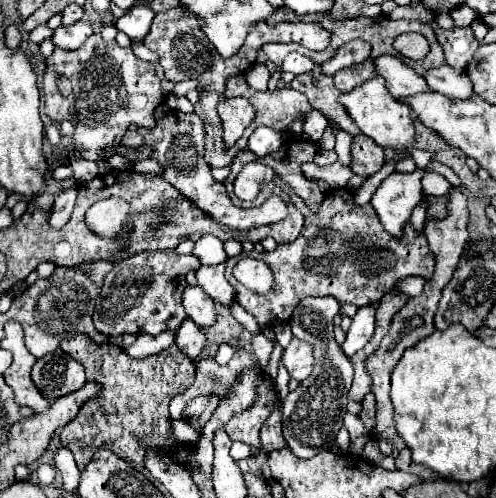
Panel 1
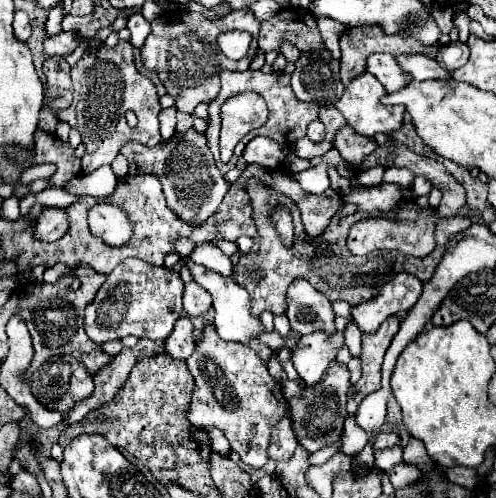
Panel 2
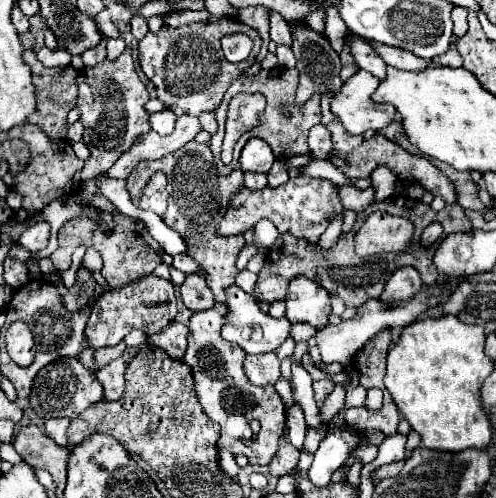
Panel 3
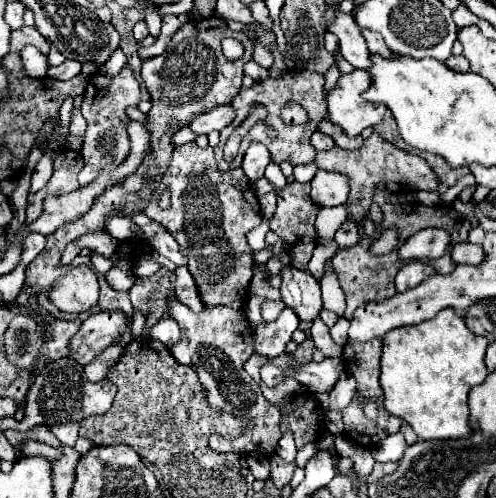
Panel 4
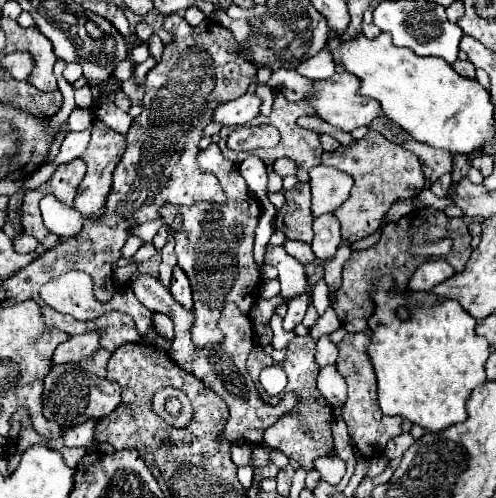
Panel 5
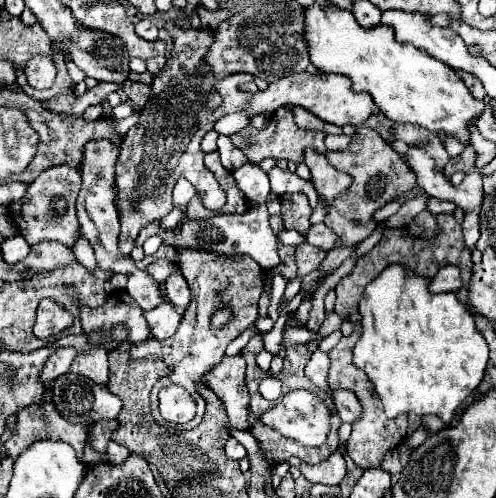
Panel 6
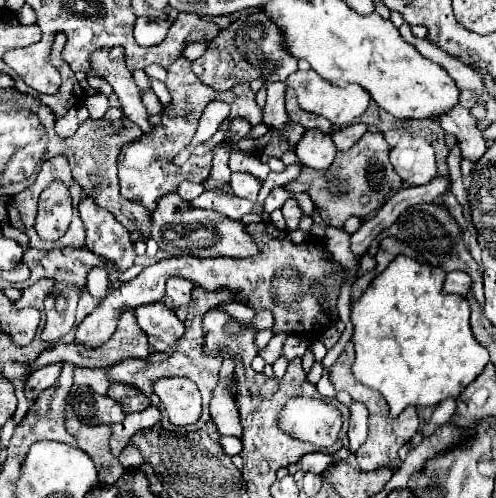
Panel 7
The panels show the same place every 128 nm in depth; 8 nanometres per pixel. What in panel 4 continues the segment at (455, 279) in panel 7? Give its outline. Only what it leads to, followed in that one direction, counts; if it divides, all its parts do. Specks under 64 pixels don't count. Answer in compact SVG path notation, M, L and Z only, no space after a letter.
M410 262L410 264L404 264L398 274L396 274L396 290L398 292L406 292L414 286L418 286L422 280L426 280L428 276L436 274L432 266L428 264L422 264L422 262Z

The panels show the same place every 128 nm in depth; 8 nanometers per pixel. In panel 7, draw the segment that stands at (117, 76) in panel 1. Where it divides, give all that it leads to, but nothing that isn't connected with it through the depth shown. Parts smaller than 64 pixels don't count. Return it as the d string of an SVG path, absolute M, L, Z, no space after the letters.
M92 196L82 198L78 210L86 228L86 246L116 272L132 268L136 254L128 240L128 230L106 208L98 206Z

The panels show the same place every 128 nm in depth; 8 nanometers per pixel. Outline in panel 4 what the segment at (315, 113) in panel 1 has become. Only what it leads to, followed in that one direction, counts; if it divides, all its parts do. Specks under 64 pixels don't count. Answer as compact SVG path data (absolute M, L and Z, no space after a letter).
M316 130L312 134L312 138L310 138L310 144L320 152L320 150L330 150L334 146L334 140L330 136L326 136L326 134L322 134L322 132Z

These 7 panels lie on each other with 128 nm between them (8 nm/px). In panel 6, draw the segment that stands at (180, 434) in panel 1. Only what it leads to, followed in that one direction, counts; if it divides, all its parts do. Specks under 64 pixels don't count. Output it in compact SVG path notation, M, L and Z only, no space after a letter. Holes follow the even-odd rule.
M136 268L136 272L132 272L128 278L130 280L128 280L126 292L136 300L136 304L142 310L152 310L158 304L166 302L160 284L156 284L156 280L152 280L152 276L146 270ZM224 356L220 364L206 372L206 386L224 402L230 426L250 430L250 392L244 380L244 356ZM292 390L288 394L284 394L280 398L280 404L276 404L272 410L262 412L260 422L264 426L272 426L272 428L280 430L284 436L294 438L296 442L300 442L304 446L318 446L318 444L324 444L324 440L326 440L326 434L330 428L328 416L330 416L330 412L318 394L312 394L308 390Z

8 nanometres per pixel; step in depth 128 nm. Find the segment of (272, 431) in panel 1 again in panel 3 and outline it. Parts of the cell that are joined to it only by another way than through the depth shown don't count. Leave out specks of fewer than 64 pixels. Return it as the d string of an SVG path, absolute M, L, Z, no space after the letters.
M284 430L282 436L280 436L278 452L276 452L272 461L268 464L270 474L276 478L288 474L292 468L296 468L296 464L298 464L298 456L300 456L300 452L290 444L288 434L286 434L286 430Z

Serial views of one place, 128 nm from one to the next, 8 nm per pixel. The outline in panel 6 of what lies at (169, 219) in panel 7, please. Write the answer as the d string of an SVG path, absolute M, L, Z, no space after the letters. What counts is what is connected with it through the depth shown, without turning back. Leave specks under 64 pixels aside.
M258 204L254 208L250 208L246 214L222 214L222 216L214 216L208 220L184 220L184 226L180 230L178 236L174 236L170 230L162 230L158 226L158 222L148 224L136 238L134 246L144 246L144 242L152 236L158 234L164 240L164 246L172 246L172 248L204 248L204 250L212 250L212 252L220 252L220 254L228 254L228 256L240 256L240 254L248 254L252 256L260 268L264 270L272 270L276 266L280 266L280 256L278 256L278 238L274 234L274 230L270 228L270 214L266 210L266 204Z

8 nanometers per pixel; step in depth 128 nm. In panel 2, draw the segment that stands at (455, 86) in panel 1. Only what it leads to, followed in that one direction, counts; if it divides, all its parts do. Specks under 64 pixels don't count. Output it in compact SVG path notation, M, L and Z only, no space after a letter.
M412 54L412 56L398 56L398 62L406 72L414 76L414 80L446 80L452 78L448 70L444 70L434 58L422 56L422 54Z

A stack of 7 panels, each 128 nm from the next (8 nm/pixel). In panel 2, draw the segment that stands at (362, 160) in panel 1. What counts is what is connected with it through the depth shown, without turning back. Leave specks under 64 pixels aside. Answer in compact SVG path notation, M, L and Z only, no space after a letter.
M344 126L344 128L338 130L338 134L336 134L334 148L338 148L338 152L342 154L342 158L344 158L348 164L354 164L354 162L362 162L368 154L372 154L372 152L378 148L378 144L376 144L374 138L360 136L360 134L354 132L352 128Z

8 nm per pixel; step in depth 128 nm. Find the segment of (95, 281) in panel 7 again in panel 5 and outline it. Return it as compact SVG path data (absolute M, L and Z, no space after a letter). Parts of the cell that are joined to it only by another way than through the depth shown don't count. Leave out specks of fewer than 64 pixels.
M48 194L40 200L40 210L42 210L44 226L52 234L70 238L70 236L76 236L76 232L80 232L80 228L82 228L82 222L84 222L82 214L74 206L66 206L52 194Z

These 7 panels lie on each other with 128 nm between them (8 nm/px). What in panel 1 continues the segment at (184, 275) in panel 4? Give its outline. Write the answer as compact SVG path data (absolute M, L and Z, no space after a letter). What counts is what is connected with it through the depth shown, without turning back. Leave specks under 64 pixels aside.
M188 286L182 296L182 304L186 308L186 314L202 328L216 324L216 304L214 300L200 288L200 286Z

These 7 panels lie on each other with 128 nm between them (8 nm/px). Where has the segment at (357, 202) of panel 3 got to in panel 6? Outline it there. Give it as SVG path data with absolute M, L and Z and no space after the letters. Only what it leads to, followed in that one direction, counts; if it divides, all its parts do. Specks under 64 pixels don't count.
M308 150L304 164L310 168L312 172L312 184L318 192L318 206L314 208L310 222L318 224L324 220L326 212L328 212L328 204L332 204L332 200L336 200L342 192L346 192L352 184L352 176L332 168L326 160L326 156L316 156L316 152Z

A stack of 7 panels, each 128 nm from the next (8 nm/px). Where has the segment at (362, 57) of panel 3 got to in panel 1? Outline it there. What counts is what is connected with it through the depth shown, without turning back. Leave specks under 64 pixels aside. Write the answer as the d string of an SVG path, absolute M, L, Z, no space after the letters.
M396 56L376 58L376 70L386 80L386 88L394 98L406 98L406 96L430 92L426 80L418 76L412 68L402 64Z

